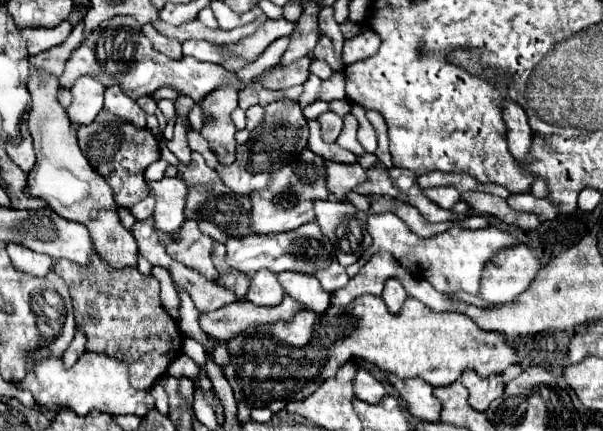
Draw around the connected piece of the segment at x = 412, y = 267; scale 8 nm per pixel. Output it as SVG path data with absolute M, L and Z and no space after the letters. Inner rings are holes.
M382 213L382 215L368 215L368 233L372 235L374 243L372 247L358 259L356 265L346 267L346 273L350 277L354 277L360 267L378 251L388 251L394 255L394 259L408 269L412 275L416 275L418 279L426 279L434 285L436 291L440 293L454 293L454 291L466 291L466 293L478 293L480 289L480 279L482 279L482 271L484 267L494 259L496 253L500 253L504 247L514 247L524 243L522 235L514 235L510 231L498 229L498 227L486 227L486 229L478 229L478 231L470 231L470 229L460 229L460 227L452 227L444 233L438 233L434 237L428 239L420 239L418 235L414 235L408 225L404 225L394 213Z

